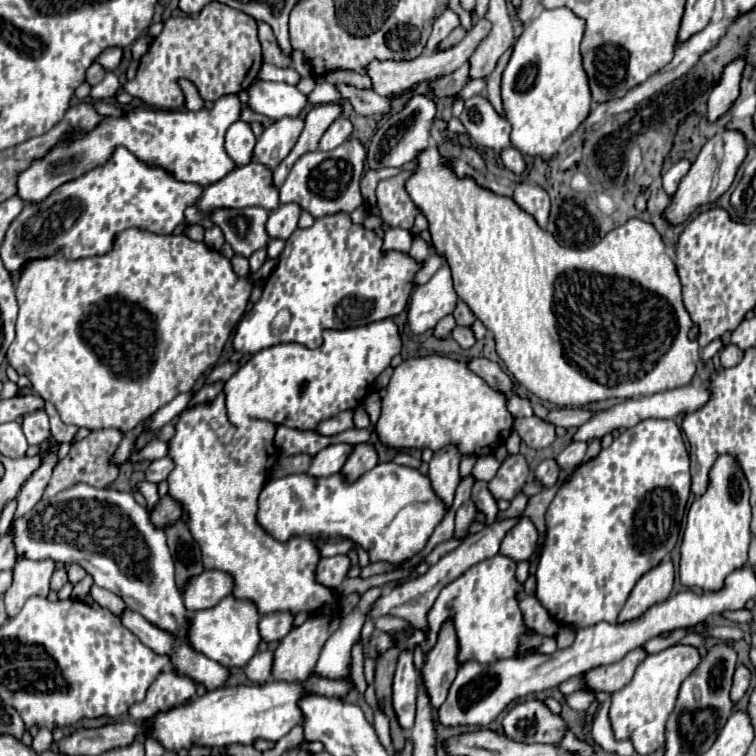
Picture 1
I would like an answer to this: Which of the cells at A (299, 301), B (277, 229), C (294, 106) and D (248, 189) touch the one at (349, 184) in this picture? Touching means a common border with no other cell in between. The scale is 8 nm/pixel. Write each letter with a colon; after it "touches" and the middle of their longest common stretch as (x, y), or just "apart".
A: touches (332, 214)
B: touches (292, 203)
C: apart
D: touches (278, 195)

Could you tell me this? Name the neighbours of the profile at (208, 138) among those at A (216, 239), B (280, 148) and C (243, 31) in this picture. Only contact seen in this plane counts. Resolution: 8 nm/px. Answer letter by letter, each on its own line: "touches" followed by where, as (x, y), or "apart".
A: apart
B: apart
C: touches (161, 108)

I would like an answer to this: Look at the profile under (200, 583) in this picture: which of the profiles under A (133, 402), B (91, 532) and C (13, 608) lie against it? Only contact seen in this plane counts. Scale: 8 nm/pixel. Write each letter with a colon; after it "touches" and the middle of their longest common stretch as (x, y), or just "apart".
A: apart
B: touches (184, 604)
C: apart

